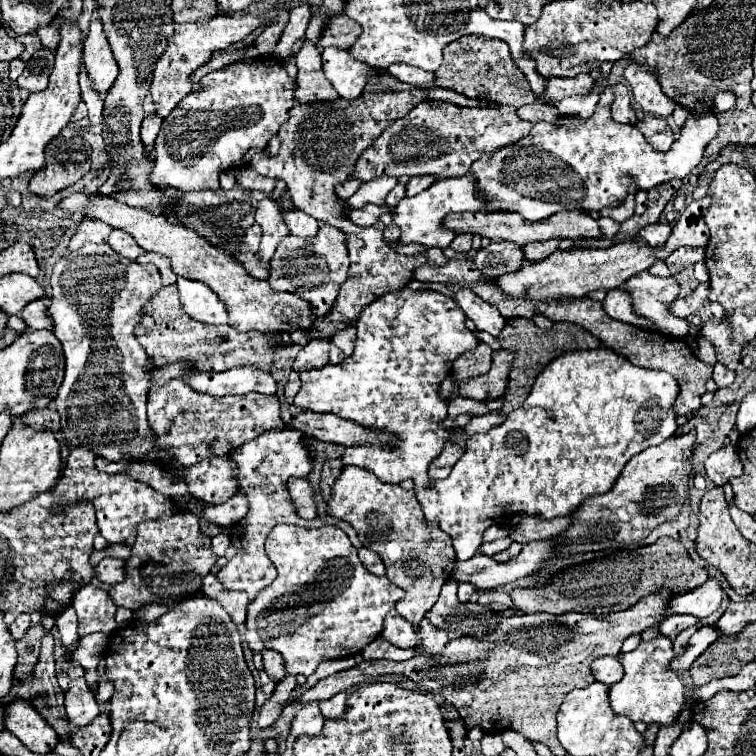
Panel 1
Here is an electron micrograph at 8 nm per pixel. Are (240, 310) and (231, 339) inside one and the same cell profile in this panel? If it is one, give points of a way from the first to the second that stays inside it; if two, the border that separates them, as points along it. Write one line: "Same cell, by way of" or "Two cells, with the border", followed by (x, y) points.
Two cells, with the border (228, 323), (229, 326), (233, 326), (233, 328), (237, 329), (239, 332), (254, 331), (256, 333), (264, 333), (266, 335)

